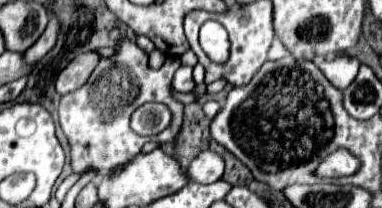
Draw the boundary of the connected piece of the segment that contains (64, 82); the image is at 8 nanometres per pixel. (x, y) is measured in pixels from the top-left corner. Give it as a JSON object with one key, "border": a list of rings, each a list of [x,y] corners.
{"border":[[[94,51],[76,55],[72,59],[72,63],[58,73],[58,79],[56,79],[58,95],[66,95],[66,93],[76,91],[78,87],[82,87],[86,83],[86,79],[90,77],[90,73],[94,71],[94,67],[98,63],[98,57],[100,55],[94,53]]]}

